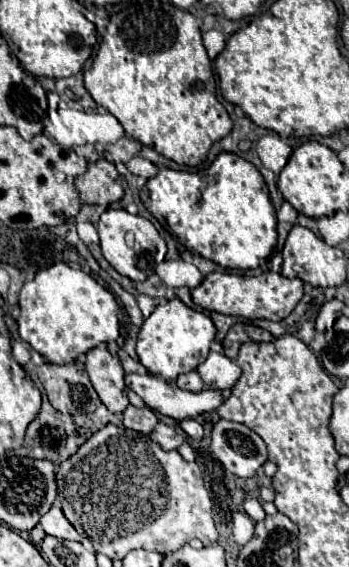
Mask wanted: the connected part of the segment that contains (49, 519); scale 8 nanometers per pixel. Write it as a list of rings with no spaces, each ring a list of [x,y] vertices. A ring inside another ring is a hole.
[[[55,503],[43,517],[41,517],[41,525],[45,529],[47,535],[59,537],[59,539],[71,539],[71,541],[81,541],[81,535],[75,531],[75,527],[67,521],[67,517],[63,515],[61,507]]]

